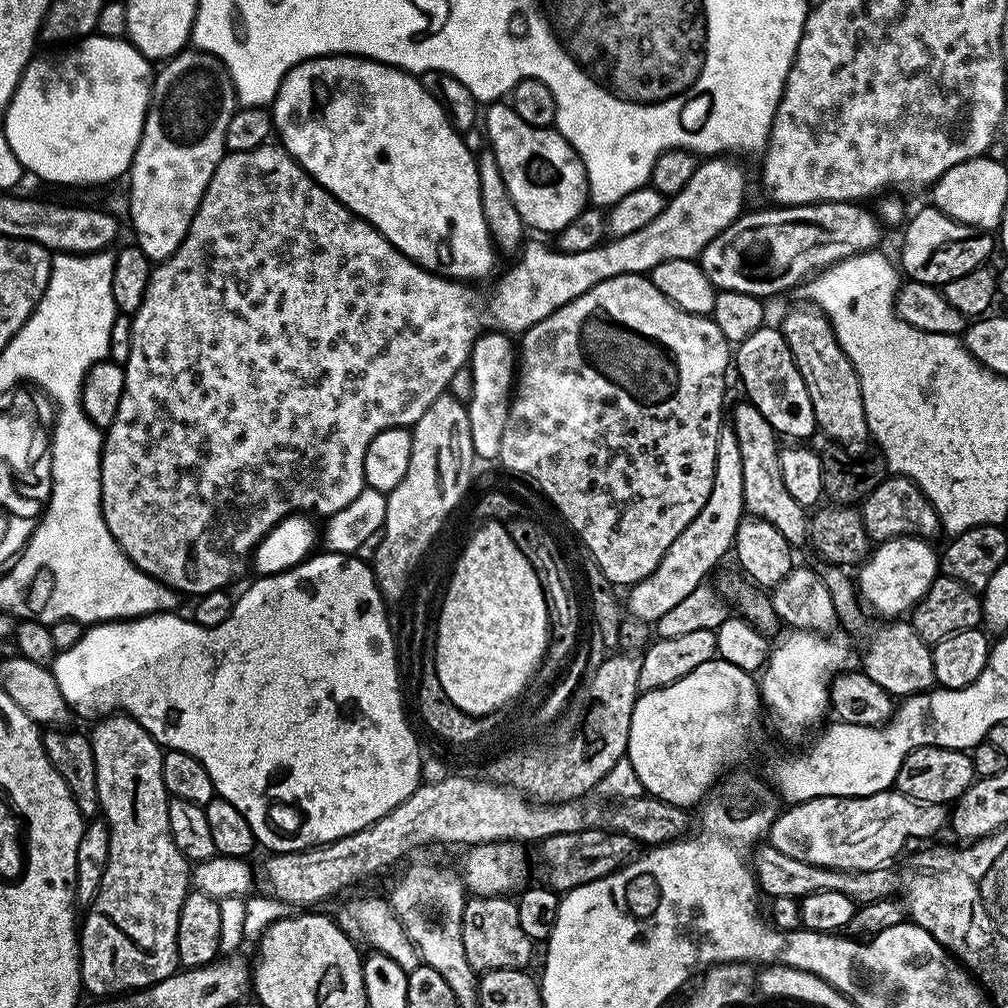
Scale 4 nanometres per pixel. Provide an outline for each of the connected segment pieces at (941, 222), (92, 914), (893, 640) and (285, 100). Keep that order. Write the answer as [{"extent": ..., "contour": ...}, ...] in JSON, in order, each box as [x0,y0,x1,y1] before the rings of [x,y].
[{"extent":[898,206,994,286],"contour":[[[934,206],[927,207],[928,208],[918,209],[917,212],[913,214],[912,221],[910,221],[910,216],[907,223],[903,225],[903,228],[905,227],[904,241],[900,244],[900,260],[898,259],[898,264],[902,269],[903,275],[907,277],[908,280],[917,280],[923,284],[943,286],[954,278],[962,278],[962,274],[970,274],[975,268],[985,267],[987,260],[984,259],[991,254],[992,248],[994,252],[993,233],[983,228],[966,226],[962,222],[958,222],[954,218],[942,214]]]},{"extent":[78,714,192,998],"contour":[[[113,714],[97,719],[90,731],[94,766],[98,774],[98,798],[103,820],[110,830],[110,862],[102,874],[102,886],[87,905],[78,928],[80,938],[80,983],[95,998],[115,998],[162,982],[178,970],[178,914],[192,888],[190,862],[174,846],[170,834],[170,799],[162,782],[164,752],[132,716]]]},{"extent":[862,622,936,698],"contour":[[[884,622],[877,632],[870,633],[864,644],[862,670],[870,682],[878,682],[878,686],[882,686],[882,690],[889,692],[893,698],[931,692],[936,684],[932,648],[918,638],[918,630],[914,630],[911,622]]]},{"extent":[270,56,497,282],"contour":[[[315,56],[313,60],[304,60],[296,64],[284,76],[278,86],[276,99],[270,105],[272,126],[279,143],[297,160],[306,171],[324,187],[335,200],[341,200],[345,208],[359,216],[367,224],[373,224],[387,240],[392,243],[403,256],[407,256],[415,264],[435,272],[438,276],[446,276],[450,280],[461,282],[476,282],[484,280],[496,268],[497,249],[488,232],[486,218],[482,214],[482,198],[480,183],[476,169],[477,157],[463,145],[461,133],[453,128],[448,116],[430,98],[423,83],[413,73],[405,72],[403,68],[393,68],[391,64],[381,64],[378,60],[370,60],[363,56]]]}]

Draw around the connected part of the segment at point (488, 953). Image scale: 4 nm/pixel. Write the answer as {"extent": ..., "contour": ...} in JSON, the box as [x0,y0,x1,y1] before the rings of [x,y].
{"extent":[462,896,534,973],"contour":[[[478,896],[467,901],[462,918],[462,943],[466,958],[477,973],[503,968],[529,967],[534,942],[518,922],[518,906],[508,896]]]}

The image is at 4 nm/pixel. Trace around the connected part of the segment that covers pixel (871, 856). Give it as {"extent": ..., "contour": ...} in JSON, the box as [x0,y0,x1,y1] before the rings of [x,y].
{"extent":[770,790,950,872],"contour":[[[889,790],[869,796],[815,796],[812,800],[801,800],[785,807],[777,815],[770,829],[770,842],[782,854],[810,862],[814,866],[834,868],[837,872],[865,872],[883,868],[904,848],[907,840],[924,840],[945,831],[950,812],[943,804],[920,804],[906,798],[901,792]]]}

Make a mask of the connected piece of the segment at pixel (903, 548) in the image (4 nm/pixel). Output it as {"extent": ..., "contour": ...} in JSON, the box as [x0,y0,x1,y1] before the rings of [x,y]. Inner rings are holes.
{"extent":[858,536,938,618],"contour":[[[893,536],[877,543],[858,568],[858,592],[863,603],[881,612],[884,618],[900,618],[903,612],[904,615],[911,613],[938,575],[938,552],[928,544],[931,543],[919,536]]]}

